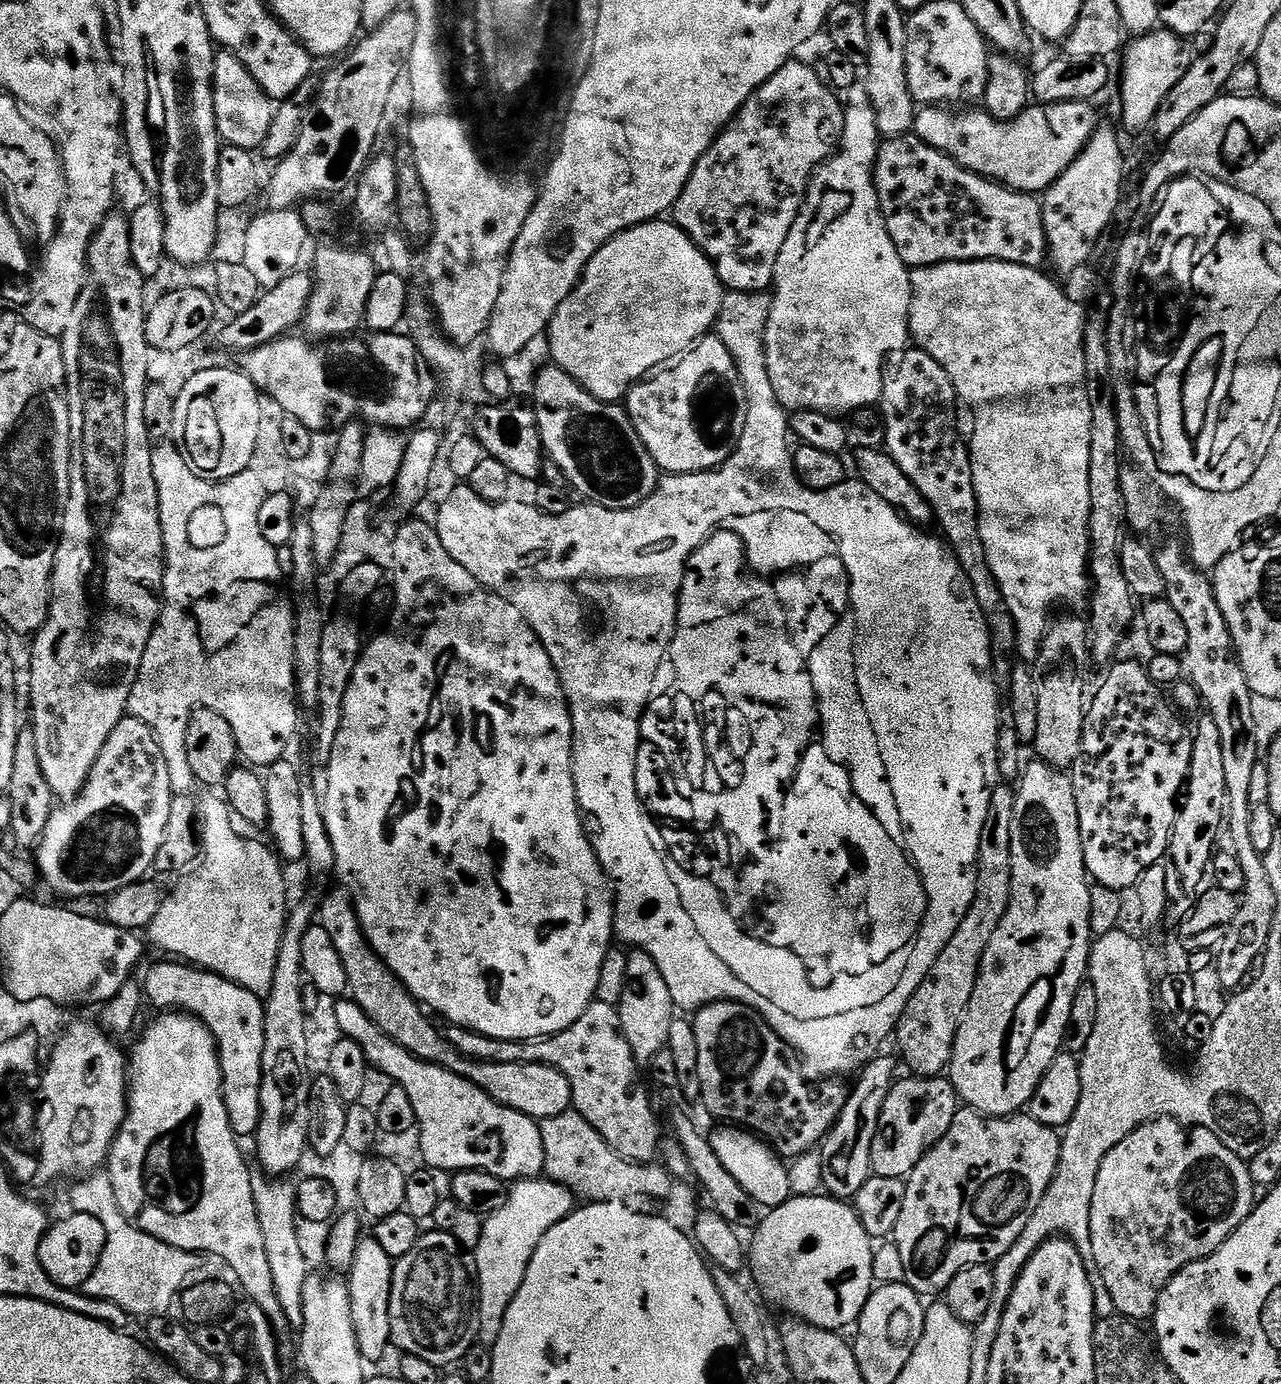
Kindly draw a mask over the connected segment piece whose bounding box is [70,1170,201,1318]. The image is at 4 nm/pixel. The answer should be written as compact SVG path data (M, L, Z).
M107 1171L91 1172L84 1180L75 1181L71 1188L71 1211L98 1218L98 1222L102 1222L106 1230L106 1246L102 1250L102 1258L94 1274L90 1274L90 1278L84 1283L84 1295L114 1302L114 1306L122 1306L122 1310L132 1318L151 1318L167 1313L167 1308L171 1304L173 1307L174 1301L189 1283L188 1275L199 1270L201 1257L146 1234L125 1218L114 1198L114 1186Z

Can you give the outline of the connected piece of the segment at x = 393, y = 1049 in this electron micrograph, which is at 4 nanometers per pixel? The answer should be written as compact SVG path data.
M340 998L336 1001L338 1025L345 1040L358 1042L362 1046L362 1054L366 1054L369 1065L389 1077L391 1083L406 1090L410 1102L414 1106L414 1114L420 1132L420 1152L429 1169L445 1168L448 1174L455 1174L461 1170L474 1172L489 1172L505 1182L517 1180L531 1180L539 1177L544 1170L544 1151L542 1150L542 1134L537 1121L526 1114L518 1114L518 1110L510 1110L494 1098L490 1098L478 1086L471 1084L466 1078L454 1074L439 1064L428 1064L410 1054L394 1038L390 1038L377 1024L370 1022L370 1018L355 1000Z

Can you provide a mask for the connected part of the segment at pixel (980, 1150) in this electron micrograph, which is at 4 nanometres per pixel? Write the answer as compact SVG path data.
M967 1106L961 1107L957 1111L954 1122L950 1122L950 1130L946 1130L946 1134L941 1140L921 1158L918 1166L914 1166L914 1170L906 1177L906 1198L894 1233L896 1252L900 1255L901 1266L904 1267L903 1283L909 1284L914 1291L920 1293L921 1297L932 1298L928 1296L934 1295L935 1292L943 1293L950 1286L954 1277L962 1270L966 1270L969 1264L991 1266L998 1258L1002 1258L1002 1254L1006 1254L1006 1250L1010 1250L1010 1246L1014 1246L1018 1234L1022 1234L1026 1222L1030 1222L1034 1210L1038 1210L1038 1202L1042 1202L1042 1198L1058 1170L1060 1142L1061 1137L1058 1135L1057 1129L1042 1126L1042 1122L1038 1122L1027 1114L1017 1114L1007 1118L985 1118L981 1113L973 1112Z

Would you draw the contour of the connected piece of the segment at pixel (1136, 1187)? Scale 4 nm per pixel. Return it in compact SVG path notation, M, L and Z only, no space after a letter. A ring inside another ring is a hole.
M1164 1116L1161 1120L1151 1120L1138 1126L1138 1130L1134 1130L1126 1138L1122 1138L1122 1142L1118 1142L1118 1146L1114 1146L1114 1150L1110 1150L1110 1154L1106 1154L1106 1158L1102 1158L1102 1166L1098 1166L1098 1174L1094 1182L1094 1198L1090 1202L1090 1246L1092 1247L1090 1260L1094 1265L1094 1272L1099 1283L1106 1286L1106 1294L1110 1294L1110 1302L1114 1302L1117 1313L1128 1320L1147 1321L1156 1311L1156 1303L1164 1287L1183 1268L1199 1260L1204 1260L1210 1254L1218 1251L1228 1241L1230 1234L1234 1234L1234 1230L1238 1230L1238 1226L1242 1226L1242 1222L1246 1222L1246 1218L1253 1210L1252 1186L1247 1163L1230 1150L1226 1150L1226 1146L1222 1146L1222 1142L1218 1142L1218 1138L1214 1138L1214 1134L1210 1134L1210 1130L1205 1128L1194 1128Z

